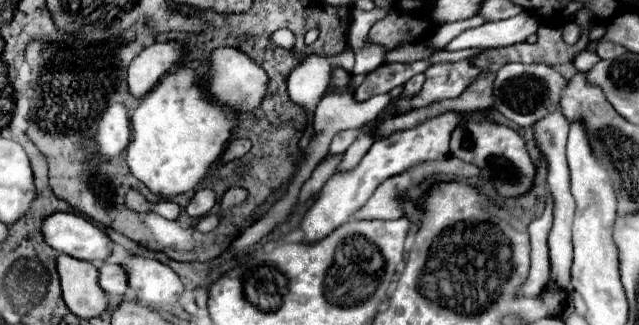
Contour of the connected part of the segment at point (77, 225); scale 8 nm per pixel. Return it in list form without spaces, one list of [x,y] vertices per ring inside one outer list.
[[[56,212],[42,224],[46,244],[78,260],[108,260],[112,254],[110,236],[84,216]]]

